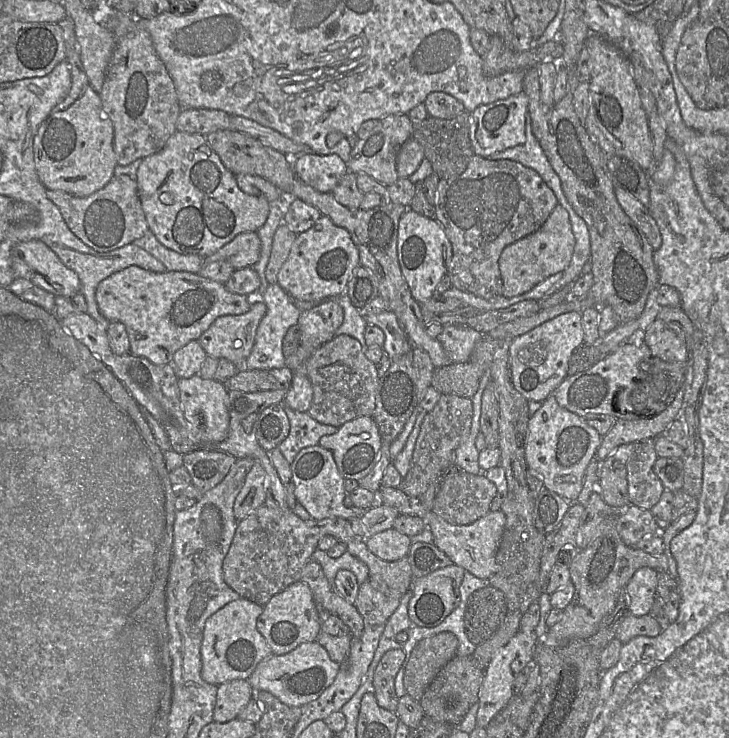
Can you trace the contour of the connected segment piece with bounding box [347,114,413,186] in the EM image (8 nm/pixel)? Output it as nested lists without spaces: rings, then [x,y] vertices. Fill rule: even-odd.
[[[393,114],[379,119],[379,124],[365,138],[358,139],[351,149],[347,162],[348,170],[364,173],[380,183],[390,185],[399,177],[396,159],[401,146],[412,137],[412,121],[407,114]]]

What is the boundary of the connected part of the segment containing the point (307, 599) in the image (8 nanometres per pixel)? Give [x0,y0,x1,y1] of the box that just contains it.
[256,581,321,655]

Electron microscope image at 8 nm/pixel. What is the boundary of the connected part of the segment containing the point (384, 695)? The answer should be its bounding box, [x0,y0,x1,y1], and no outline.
[373,649,405,712]

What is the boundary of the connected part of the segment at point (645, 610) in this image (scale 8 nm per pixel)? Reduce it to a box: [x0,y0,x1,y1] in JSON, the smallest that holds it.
[625,567,658,616]

